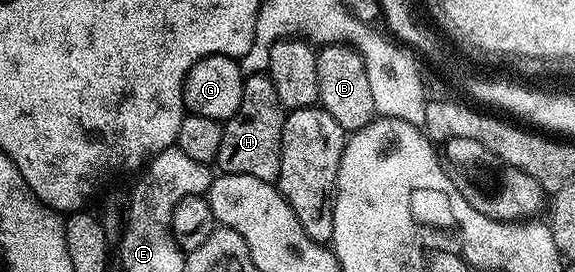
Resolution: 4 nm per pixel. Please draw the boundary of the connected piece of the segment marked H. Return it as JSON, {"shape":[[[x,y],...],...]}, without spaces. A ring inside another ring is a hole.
{"shape":[[[266,72],[248,74],[243,80],[241,104],[232,118],[223,123],[221,152],[215,162],[224,174],[257,176],[257,180],[278,183],[281,172],[281,132],[285,111],[281,100],[277,100],[277,88]]]}

